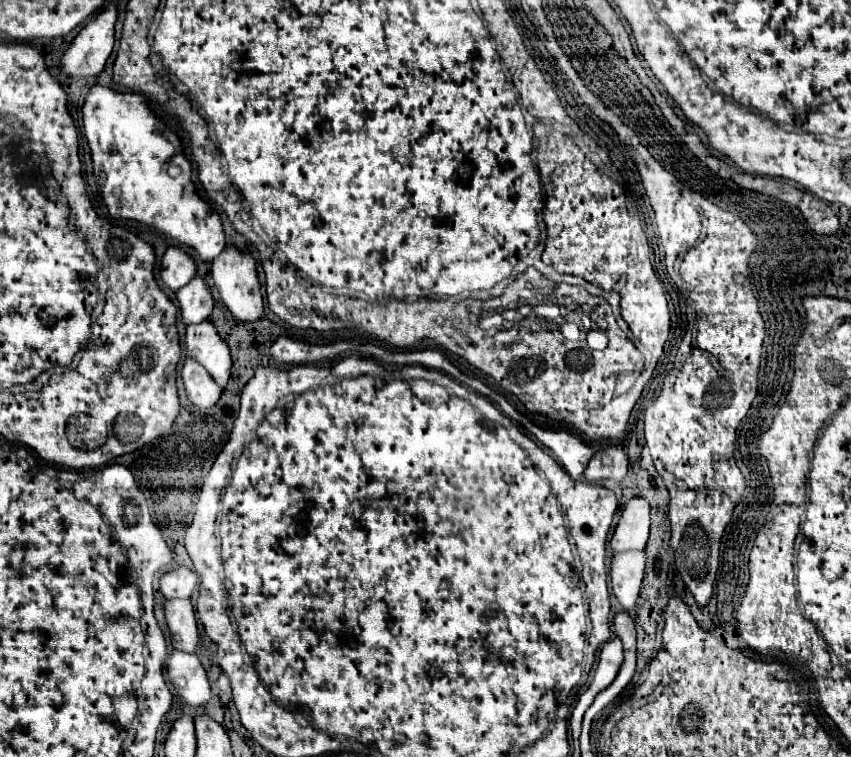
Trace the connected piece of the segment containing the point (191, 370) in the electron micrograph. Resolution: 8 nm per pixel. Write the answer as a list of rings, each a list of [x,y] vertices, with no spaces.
[[[185,358],[183,370],[181,370],[181,378],[189,396],[189,402],[193,406],[197,406],[199,410],[209,410],[221,396],[221,388],[217,386],[217,382],[211,378],[211,374],[197,364],[197,360],[193,358]]]

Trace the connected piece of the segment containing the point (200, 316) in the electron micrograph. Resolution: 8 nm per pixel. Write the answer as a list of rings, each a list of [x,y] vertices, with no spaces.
[[[195,276],[189,284],[179,288],[177,290],[177,300],[179,300],[183,322],[187,326],[209,318],[209,314],[213,310],[211,288],[207,286],[207,282],[201,276]]]

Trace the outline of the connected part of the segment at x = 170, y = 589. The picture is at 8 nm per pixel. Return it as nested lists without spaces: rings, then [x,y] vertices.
[[[179,566],[161,576],[161,592],[165,598],[191,598],[199,578],[193,570]]]

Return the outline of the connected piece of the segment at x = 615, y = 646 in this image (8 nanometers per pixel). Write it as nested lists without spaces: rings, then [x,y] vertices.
[[[611,638],[601,654],[599,654],[599,660],[623,660],[623,646],[621,646],[621,640],[619,638]]]

